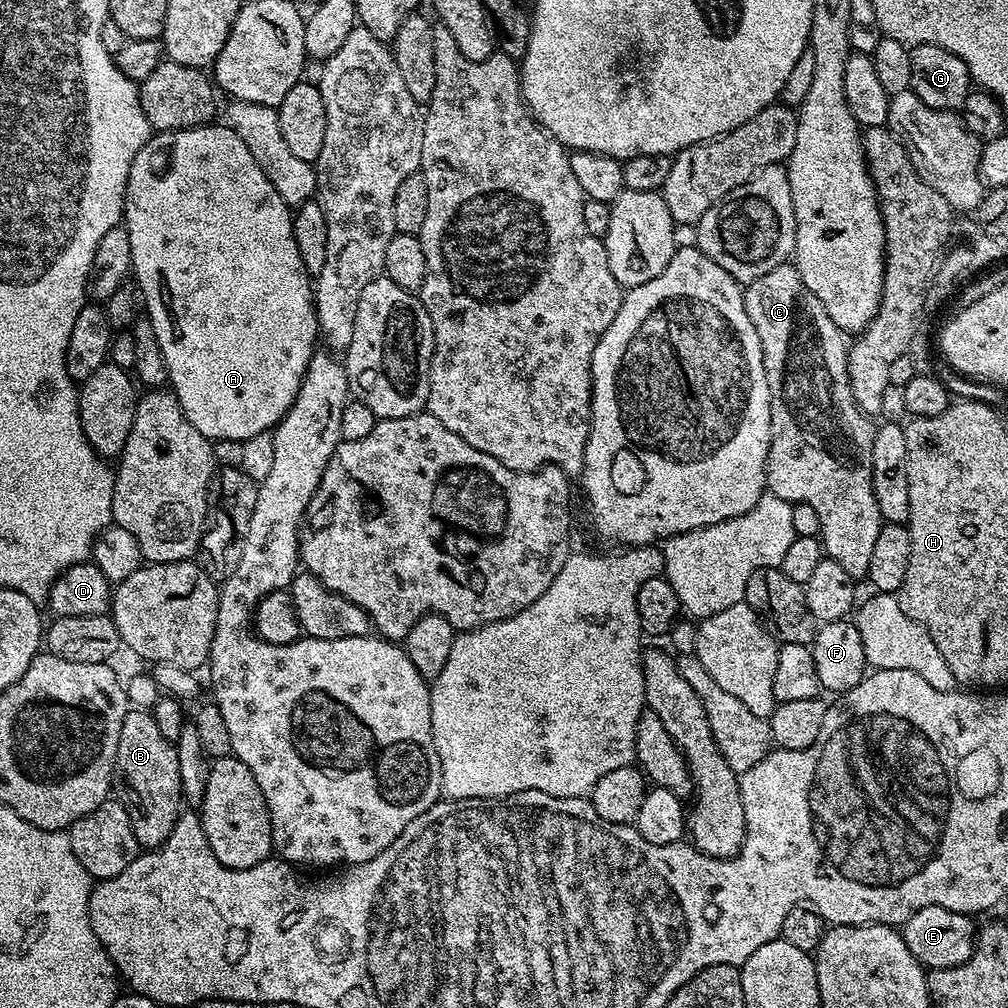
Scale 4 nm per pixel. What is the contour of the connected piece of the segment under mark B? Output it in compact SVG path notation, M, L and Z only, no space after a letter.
M129 710L122 722L114 769L114 796L126 814L130 814L130 826L134 826L134 838L138 838L141 849L155 850L167 842L182 811L178 754L175 743L162 738L151 711Z

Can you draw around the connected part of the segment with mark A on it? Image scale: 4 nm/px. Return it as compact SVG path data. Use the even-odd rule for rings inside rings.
M213 122L200 128L183 128L177 132L156 132L138 150L130 166L128 185L124 195L124 219L122 226L130 234L132 251L132 272L134 281L142 293L142 304L148 312L146 319L152 323L158 346L162 346L162 358L166 358L168 384L178 398L190 426L198 430L207 440L249 440L254 434L272 432L282 417L292 409L294 398L304 381L310 358L318 350L320 327L316 321L314 280L302 266L302 254L298 254L298 242L294 242L292 229L293 209L274 190L270 178L254 162L254 154L238 138L238 134L227 123Z

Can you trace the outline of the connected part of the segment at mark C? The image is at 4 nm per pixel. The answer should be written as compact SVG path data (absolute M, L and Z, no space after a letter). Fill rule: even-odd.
M795 263L779 264L770 274L762 274L762 278L751 281L744 288L744 305L746 314L750 314L750 322L754 322L754 330L758 330L758 342L762 346L762 362L766 370L766 382L770 386L770 406L772 407L772 437L768 447L768 466L766 469L766 488L771 495L787 500L789 504L809 504L814 506L820 523L820 543L824 545L827 559L838 562L846 574L853 578L867 577L870 570L870 554L874 550L874 541L878 538L878 530L882 523L878 502L874 498L874 482L872 481L872 463L874 462L874 434L876 428L873 421L854 402L854 394L848 377L848 350L845 333L826 314L822 302L814 298L812 291L802 282L802 274L798 274Z

